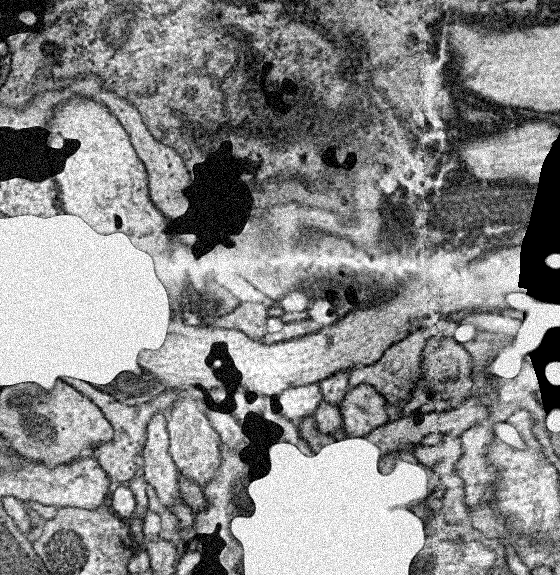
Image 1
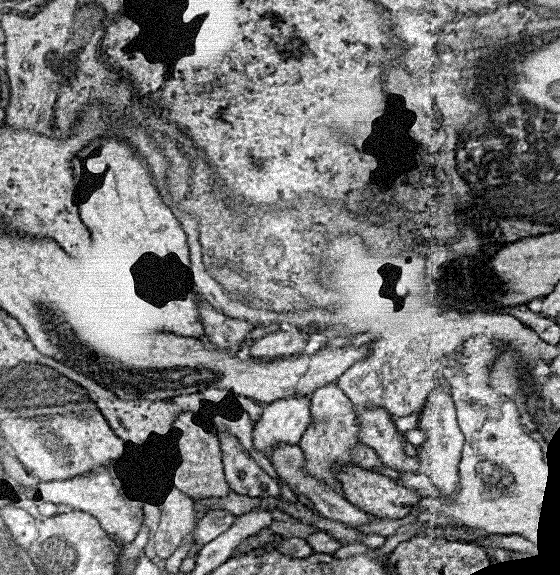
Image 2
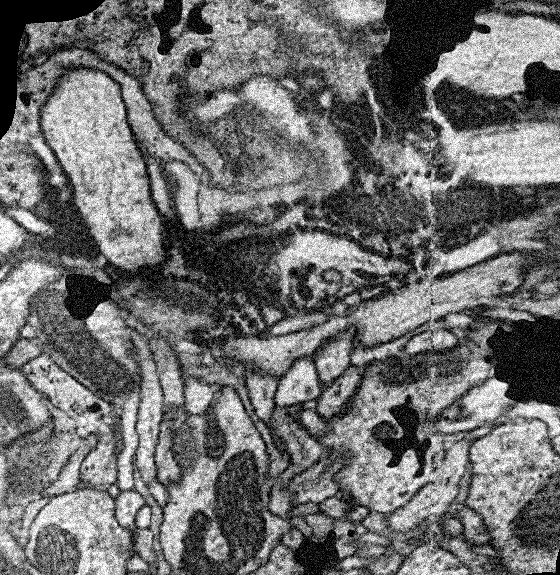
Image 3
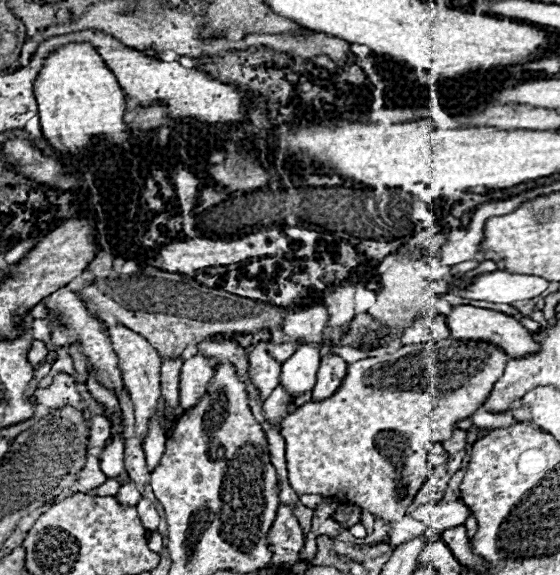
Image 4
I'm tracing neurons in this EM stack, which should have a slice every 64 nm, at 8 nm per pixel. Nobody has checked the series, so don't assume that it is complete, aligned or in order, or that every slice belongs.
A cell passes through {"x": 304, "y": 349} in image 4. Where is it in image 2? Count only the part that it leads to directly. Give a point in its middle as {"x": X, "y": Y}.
{"x": 286, "y": 421}

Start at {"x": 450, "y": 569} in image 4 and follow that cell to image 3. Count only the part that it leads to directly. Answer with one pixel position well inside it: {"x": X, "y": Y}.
{"x": 432, "y": 566}

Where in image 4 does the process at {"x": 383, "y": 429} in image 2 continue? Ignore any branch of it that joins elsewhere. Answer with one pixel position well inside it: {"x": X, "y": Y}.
{"x": 332, "y": 372}

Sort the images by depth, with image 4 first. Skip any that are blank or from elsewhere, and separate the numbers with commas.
4, 3, 1, 2

